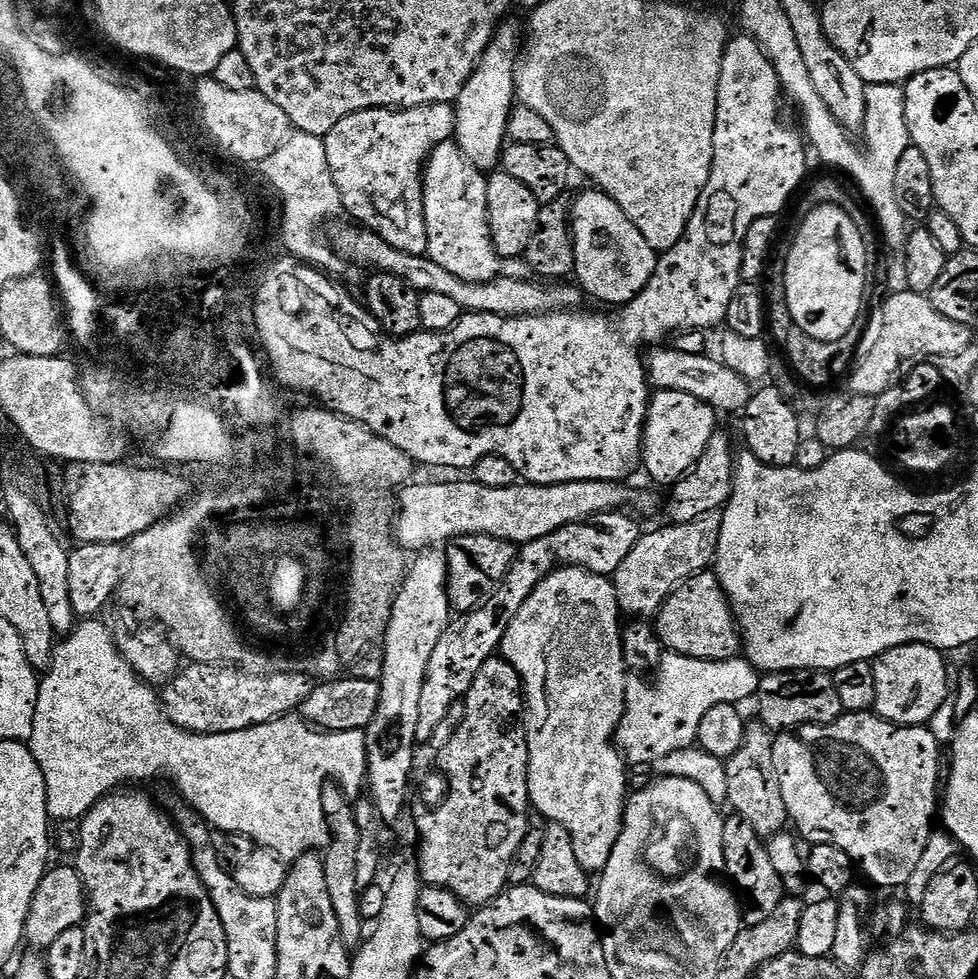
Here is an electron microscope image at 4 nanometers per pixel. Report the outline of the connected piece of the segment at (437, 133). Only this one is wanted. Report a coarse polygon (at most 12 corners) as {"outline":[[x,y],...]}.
{"outline":[[450,104],[371,108],[322,138],[344,212],[428,251],[424,165]]}

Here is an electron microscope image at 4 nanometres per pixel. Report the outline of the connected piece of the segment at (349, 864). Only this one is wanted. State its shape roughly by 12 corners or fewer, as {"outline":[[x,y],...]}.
{"outline":[[339,784],[322,790],[322,856],[342,942],[365,939],[357,887],[359,828]]}

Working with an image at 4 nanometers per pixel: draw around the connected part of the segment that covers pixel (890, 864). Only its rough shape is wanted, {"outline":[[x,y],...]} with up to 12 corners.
{"outline":[[872,712],[774,739],[788,819],[903,889],[940,744]]}

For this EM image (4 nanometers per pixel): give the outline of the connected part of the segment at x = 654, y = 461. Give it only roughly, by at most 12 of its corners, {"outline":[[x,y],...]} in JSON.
{"outline":[[653,391],[643,471],[675,484],[718,431],[716,409]]}

